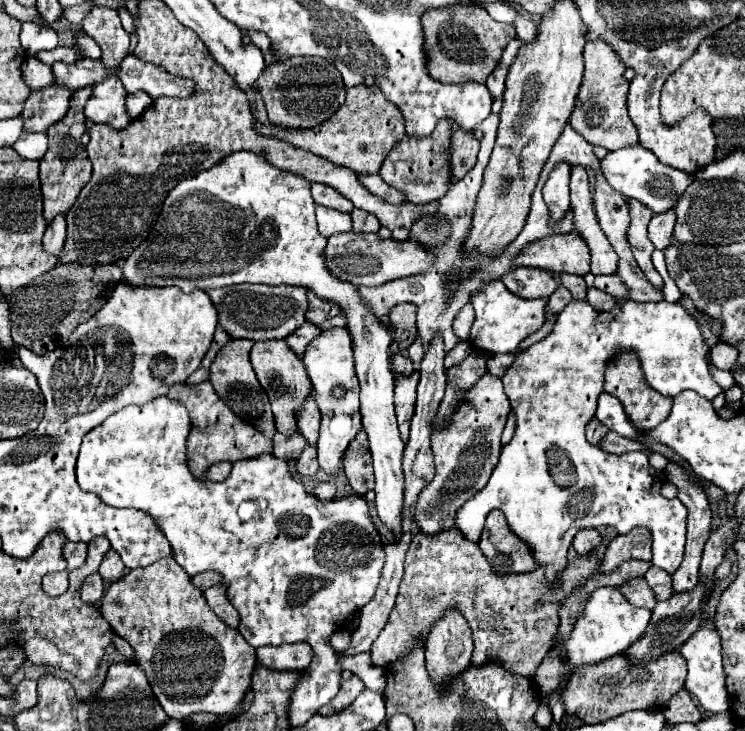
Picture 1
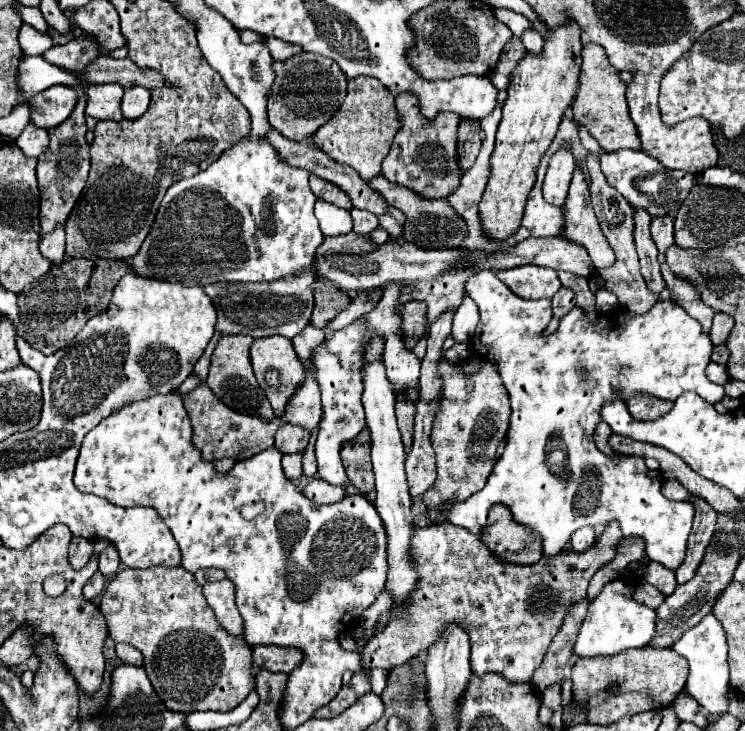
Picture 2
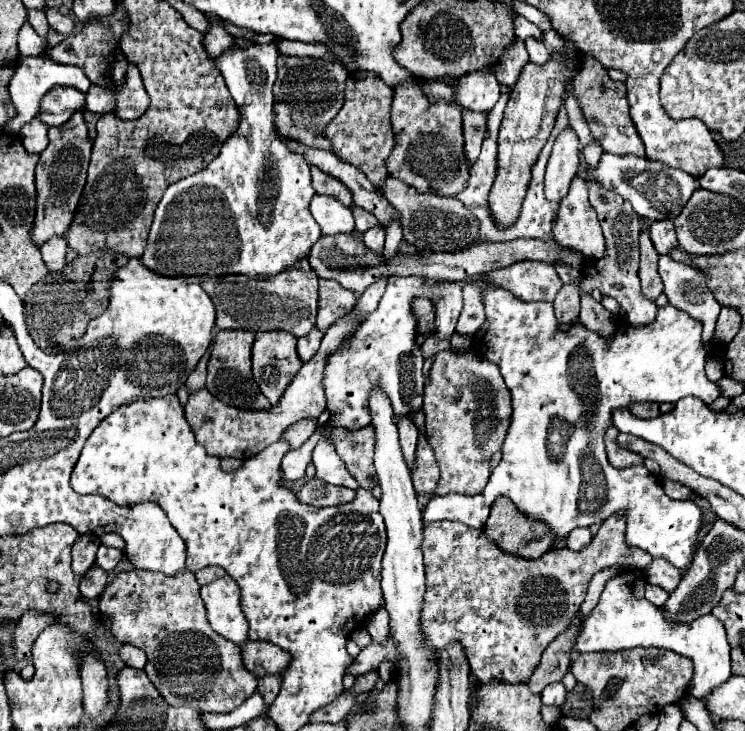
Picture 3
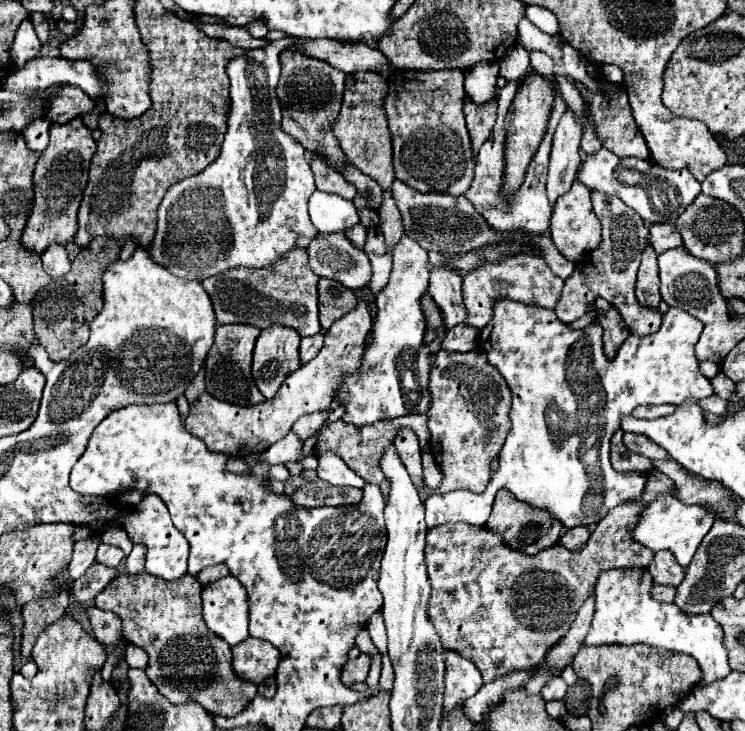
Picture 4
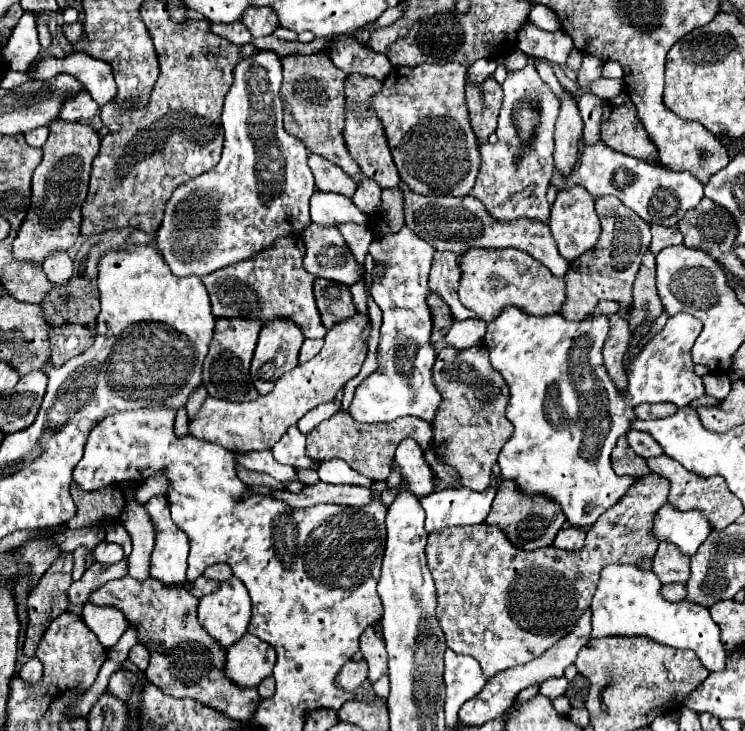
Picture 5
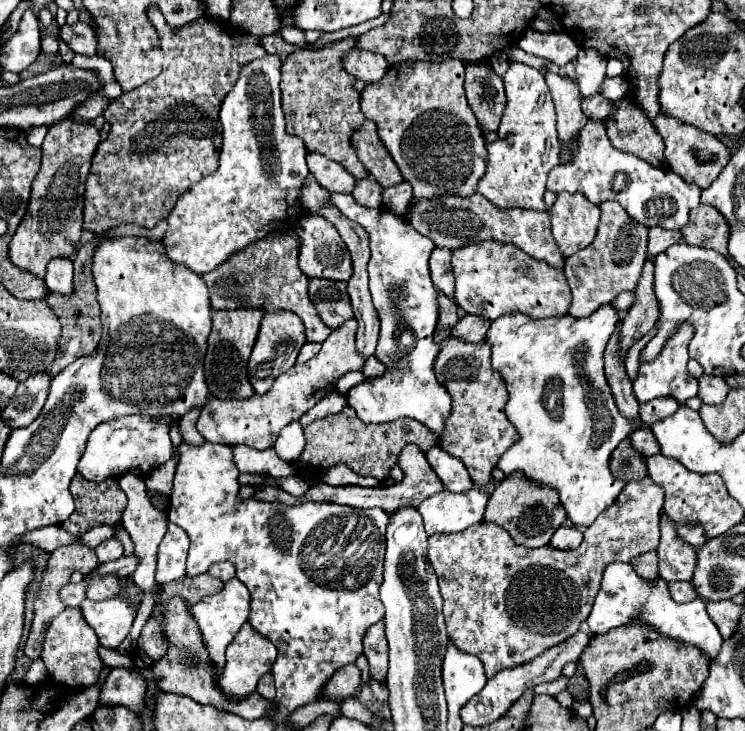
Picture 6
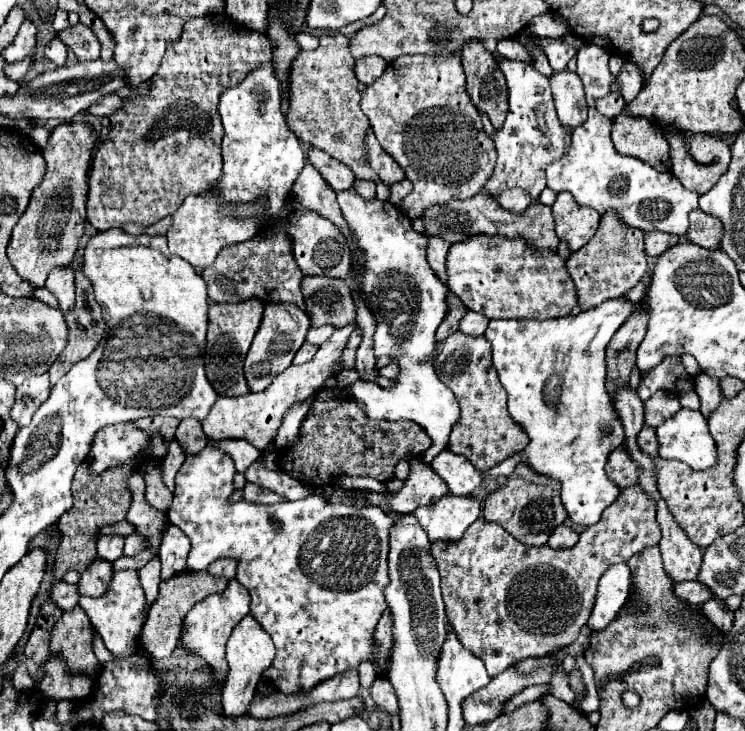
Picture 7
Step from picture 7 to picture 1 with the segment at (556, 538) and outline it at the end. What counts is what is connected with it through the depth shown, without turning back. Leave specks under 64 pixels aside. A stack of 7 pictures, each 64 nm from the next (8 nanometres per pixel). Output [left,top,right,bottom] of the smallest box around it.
[572,530,600,554]

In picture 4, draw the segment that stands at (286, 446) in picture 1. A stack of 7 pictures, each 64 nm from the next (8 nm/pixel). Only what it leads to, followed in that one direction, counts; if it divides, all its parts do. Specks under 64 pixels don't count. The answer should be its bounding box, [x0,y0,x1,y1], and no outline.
[292,408,330,440]

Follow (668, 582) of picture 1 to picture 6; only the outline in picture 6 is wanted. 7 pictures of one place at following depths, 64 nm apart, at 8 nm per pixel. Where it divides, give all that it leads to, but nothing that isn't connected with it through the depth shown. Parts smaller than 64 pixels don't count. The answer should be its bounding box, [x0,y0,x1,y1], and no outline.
[658,510,696,582]

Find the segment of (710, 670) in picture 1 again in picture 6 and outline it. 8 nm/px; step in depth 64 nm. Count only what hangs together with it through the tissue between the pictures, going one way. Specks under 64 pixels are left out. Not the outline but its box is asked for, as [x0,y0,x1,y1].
[588,564,724,660]

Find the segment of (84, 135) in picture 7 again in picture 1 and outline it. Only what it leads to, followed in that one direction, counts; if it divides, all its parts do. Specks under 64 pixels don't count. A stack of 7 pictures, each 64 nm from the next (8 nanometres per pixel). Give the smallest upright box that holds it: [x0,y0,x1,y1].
[40,88,92,224]

